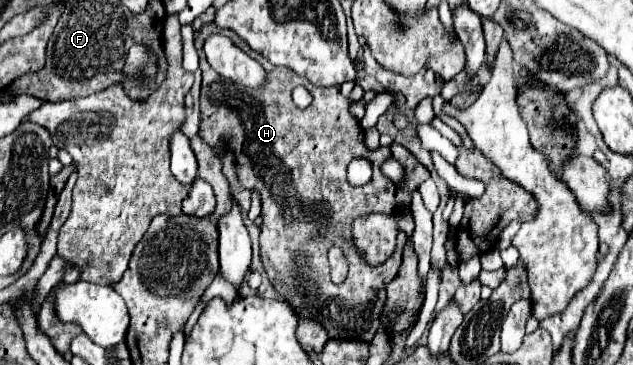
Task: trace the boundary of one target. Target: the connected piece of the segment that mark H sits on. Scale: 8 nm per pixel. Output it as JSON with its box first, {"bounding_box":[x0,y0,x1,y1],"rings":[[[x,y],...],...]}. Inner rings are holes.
{"bounding_box":[194,22,407,343],"rings":[[[213,22],[204,25],[194,40],[194,45],[199,55],[199,68],[203,71],[203,85],[201,85],[201,123],[199,123],[199,135],[209,145],[225,145],[229,151],[237,157],[237,173],[239,183],[247,189],[259,191],[261,199],[261,261],[267,269],[267,275],[271,283],[277,289],[277,295],[285,299],[299,317],[309,317],[313,321],[319,321],[331,339],[349,339],[349,341],[367,341],[371,343],[377,329],[379,329],[379,317],[385,303],[385,285],[395,277],[401,265],[401,251],[405,247],[407,235],[399,231],[397,235],[397,249],[395,253],[377,267],[367,265],[357,249],[351,243],[351,223],[355,217],[371,213],[371,211],[383,211],[393,213],[395,211],[395,185],[387,177],[383,177],[379,165],[391,157],[391,151],[387,147],[379,147],[377,151],[369,151],[363,143],[363,129],[359,127],[359,121],[351,117],[349,113],[349,101],[339,93],[339,87],[317,87],[295,75],[293,71],[285,67],[273,67],[263,55],[253,51],[234,31],[221,29],[213,31]],[[212,34],[222,34],[243,49],[249,57],[253,57],[257,63],[263,65],[267,71],[267,83],[257,89],[239,87],[231,81],[221,81],[219,73],[211,71],[211,65],[207,63],[203,51],[205,40]],[[297,79],[297,85],[307,87],[313,93],[313,105],[307,109],[295,107],[291,95],[289,95],[289,81]],[[355,157],[367,157],[373,165],[373,177],[369,183],[355,187],[347,181],[347,165]],[[339,245],[347,257],[349,263],[349,275],[341,285],[333,285],[329,277],[329,263],[327,263],[327,251]]]}

